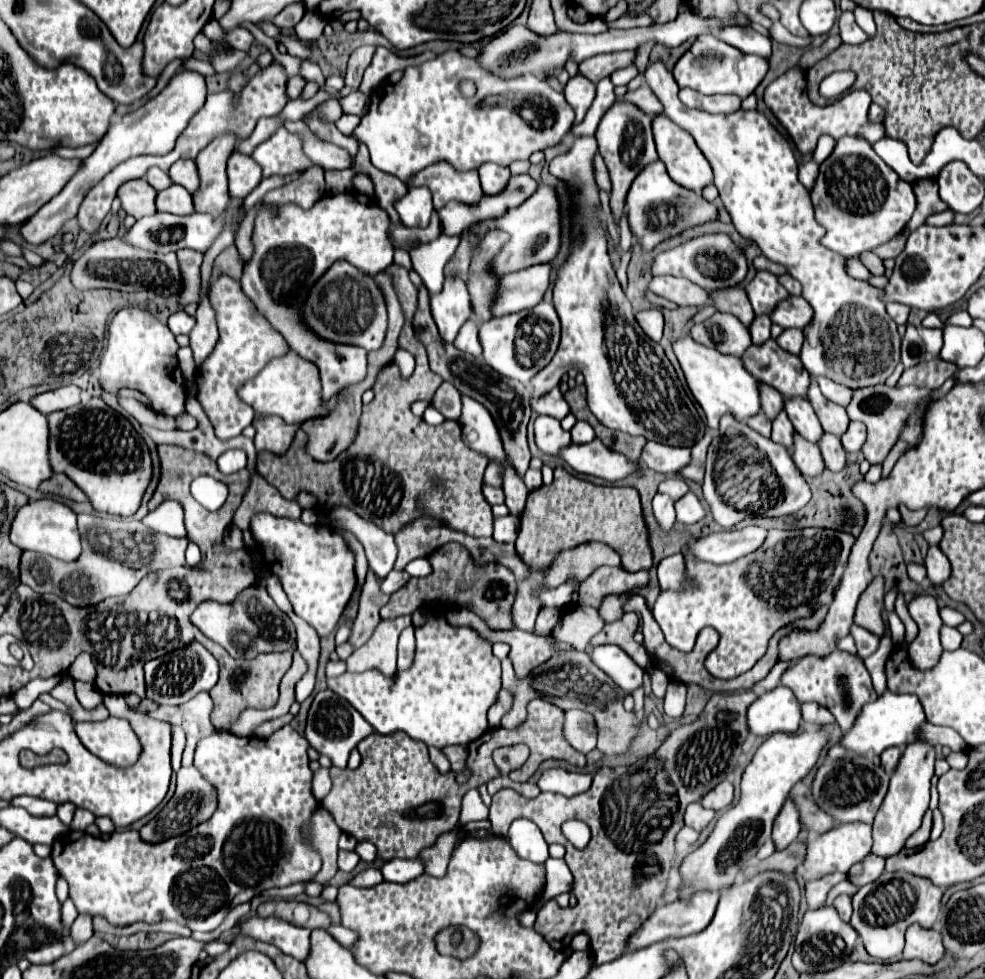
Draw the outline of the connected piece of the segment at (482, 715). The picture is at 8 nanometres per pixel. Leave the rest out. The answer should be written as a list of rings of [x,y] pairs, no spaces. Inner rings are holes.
[[[430,616],[424,626],[416,628],[416,652],[408,670],[396,670],[392,676],[384,676],[380,670],[366,670],[358,674],[344,672],[336,678],[326,678],[326,684],[334,694],[348,700],[378,734],[404,730],[410,738],[436,748],[468,744],[482,736],[488,730],[486,712],[498,700],[498,692],[502,688],[500,660],[492,654],[492,644],[470,626],[450,626],[444,618],[434,616]]]

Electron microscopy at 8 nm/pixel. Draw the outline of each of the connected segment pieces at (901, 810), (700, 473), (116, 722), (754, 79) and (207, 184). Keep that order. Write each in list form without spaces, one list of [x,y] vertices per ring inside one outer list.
[[[910,742],[906,750],[902,752],[900,764],[896,766],[896,772],[892,772],[890,778],[890,790],[874,818],[872,826],[872,838],[874,846],[872,852],[878,856],[894,856],[904,848],[904,842],[910,834],[914,834],[920,824],[922,816],[928,810],[928,800],[930,800],[930,778],[934,776],[934,748],[924,742]]]
[[[688,464],[688,468],[682,468],[678,474],[680,474],[682,478],[690,478],[690,480],[694,480],[694,482],[702,482],[702,478],[704,478],[704,468],[702,468],[700,464]]]
[[[108,716],[102,722],[76,722],[80,742],[108,764],[130,766],[140,756],[140,742],[128,720]]]
[[[710,34],[698,36],[690,46],[690,50],[676,62],[672,70],[678,86],[688,86],[702,94],[736,94],[740,98],[750,96],[762,82],[766,72],[768,72],[768,60],[764,60],[762,56],[744,54],[738,48],[732,48],[730,44],[724,44],[722,40]]]
[[[222,134],[214,138],[196,158],[196,168],[200,176],[200,188],[192,194],[196,212],[206,212],[210,216],[224,214],[230,202],[226,160],[234,148],[236,148],[236,136]]]

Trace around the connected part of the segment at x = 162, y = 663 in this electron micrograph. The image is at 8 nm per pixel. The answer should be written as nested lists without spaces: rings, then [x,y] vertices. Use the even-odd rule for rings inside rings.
[[[192,640],[184,648],[176,648],[160,658],[148,660],[144,664],[144,674],[146,674],[146,696],[148,698],[152,698],[158,704],[178,706],[202,690],[208,692],[218,682],[218,662],[200,642]],[[180,660],[182,660],[182,672],[180,672]]]

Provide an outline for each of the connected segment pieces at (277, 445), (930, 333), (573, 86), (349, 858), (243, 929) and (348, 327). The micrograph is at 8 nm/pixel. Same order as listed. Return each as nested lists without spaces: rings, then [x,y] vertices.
[[[264,416],[254,420],[254,428],[256,428],[254,444],[258,452],[270,450],[276,452],[276,456],[284,456],[284,450],[288,448],[288,444],[292,444],[300,424],[286,424],[282,418]]]
[[[920,328],[918,332],[926,344],[926,358],[938,357],[943,346],[942,329]]]
[[[578,74],[568,80],[568,84],[564,88],[564,96],[576,112],[576,118],[574,118],[574,126],[576,126],[582,122],[582,118],[586,116],[592,100],[596,96],[596,84],[590,82],[588,78],[584,78],[582,74]]]
[[[338,850],[338,866],[344,872],[352,872],[354,866],[360,862],[360,856],[356,852],[348,852],[348,850]]]
[[[274,916],[248,918],[236,924],[234,928],[230,928],[228,932],[220,934],[218,940],[226,940],[230,936],[250,936],[250,938],[274,944],[284,954],[290,954],[296,960],[304,960],[310,952],[310,930],[288,924],[286,920],[274,918]]]
[[[346,260],[334,262],[328,272],[314,284],[304,306],[304,316],[308,326],[326,340],[354,344],[366,350],[378,350],[382,346],[388,324],[386,304],[380,288],[368,274],[354,268]]]

